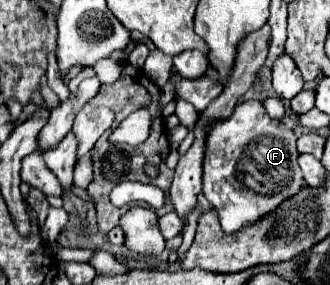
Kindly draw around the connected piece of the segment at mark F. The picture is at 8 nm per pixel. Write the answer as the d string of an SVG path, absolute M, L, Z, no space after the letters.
M242 101L226 121L206 127L206 153L202 161L202 193L220 217L224 233L236 233L270 215L282 201L304 187L298 169L296 135L284 123L270 119L260 101Z

